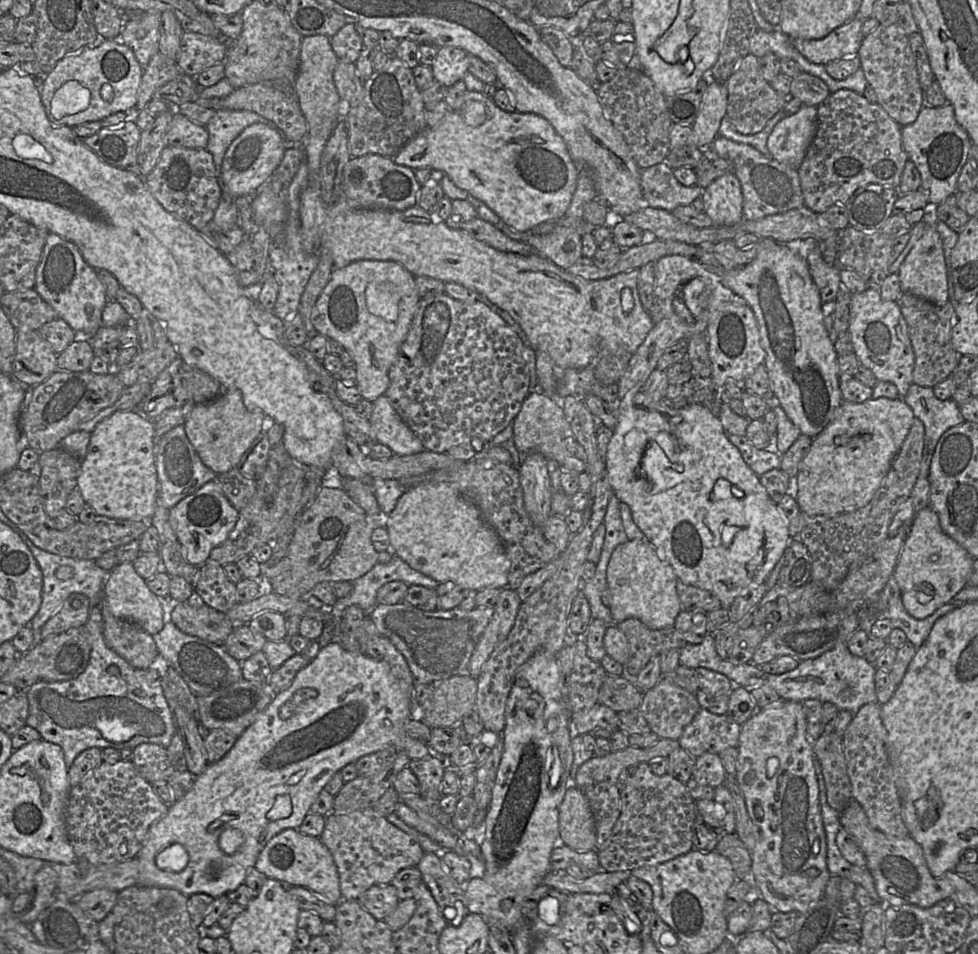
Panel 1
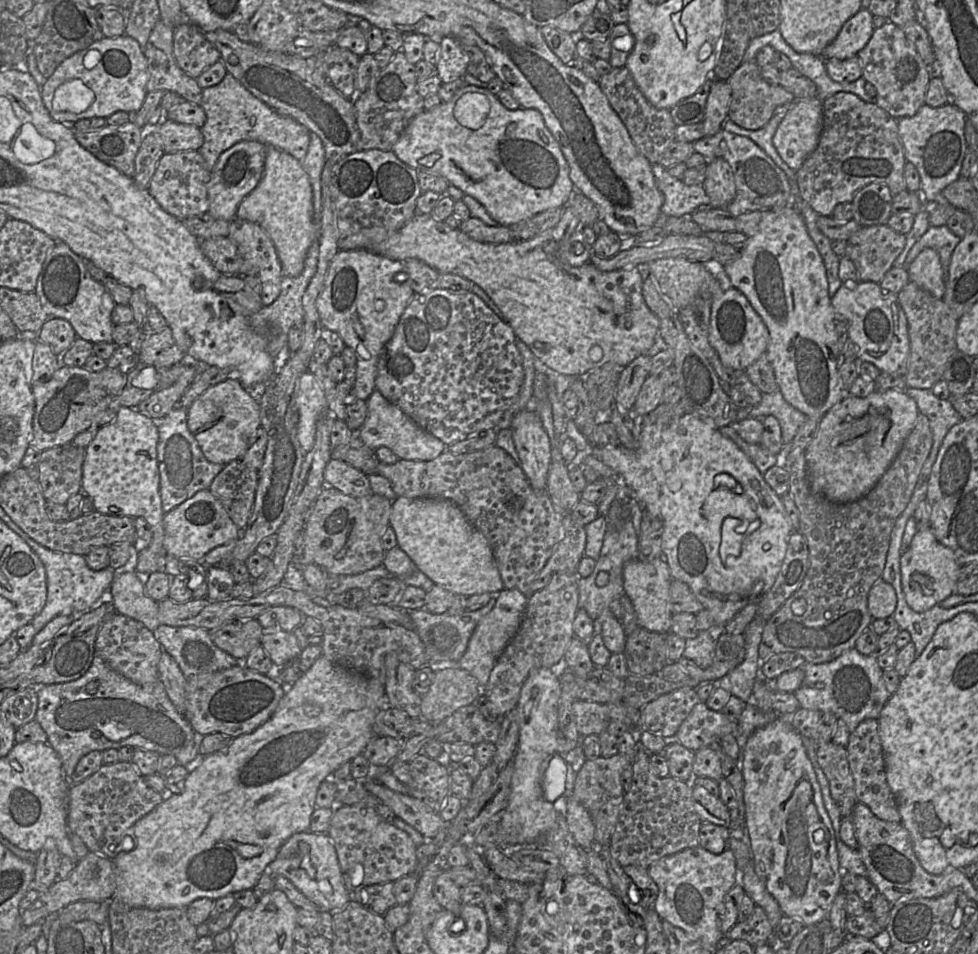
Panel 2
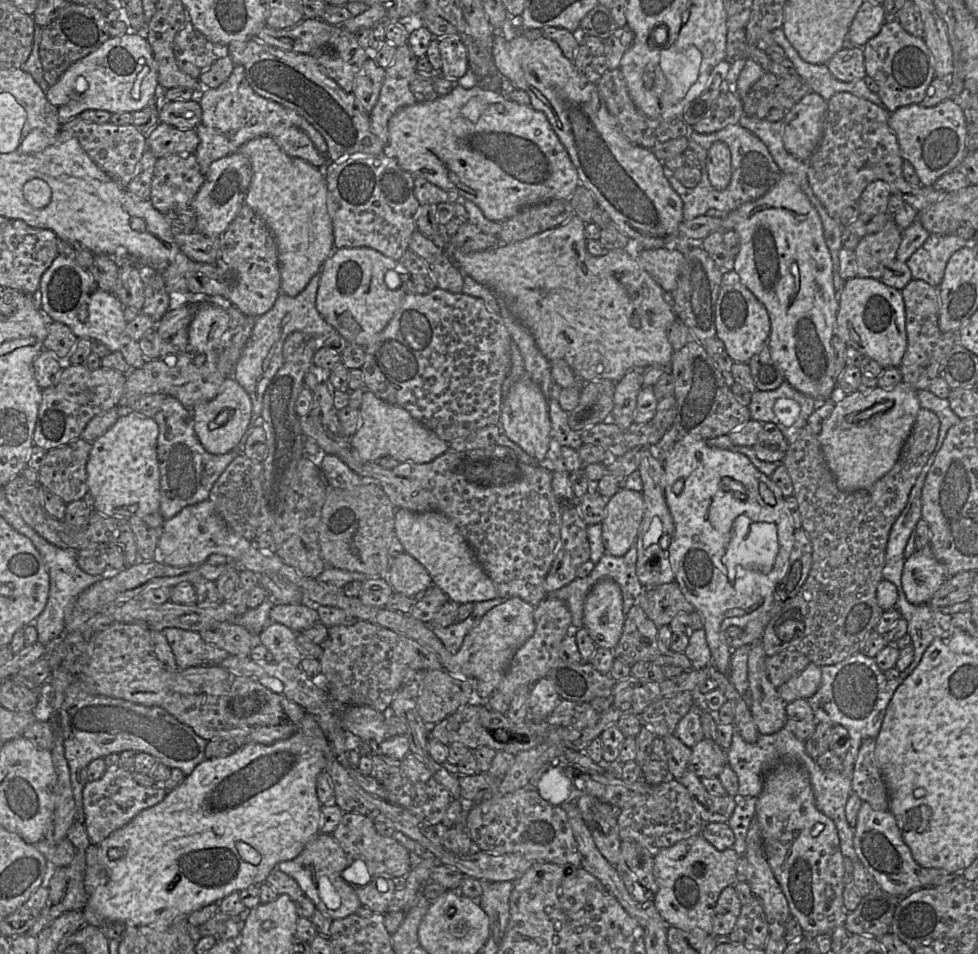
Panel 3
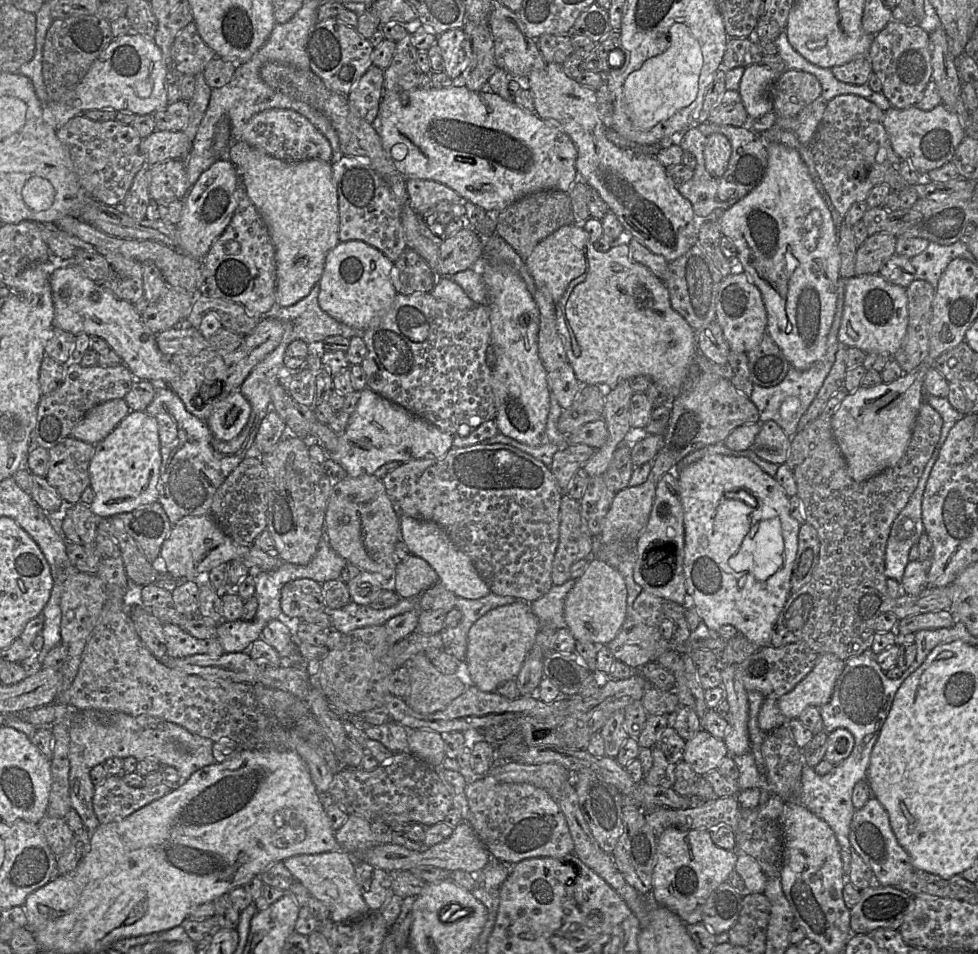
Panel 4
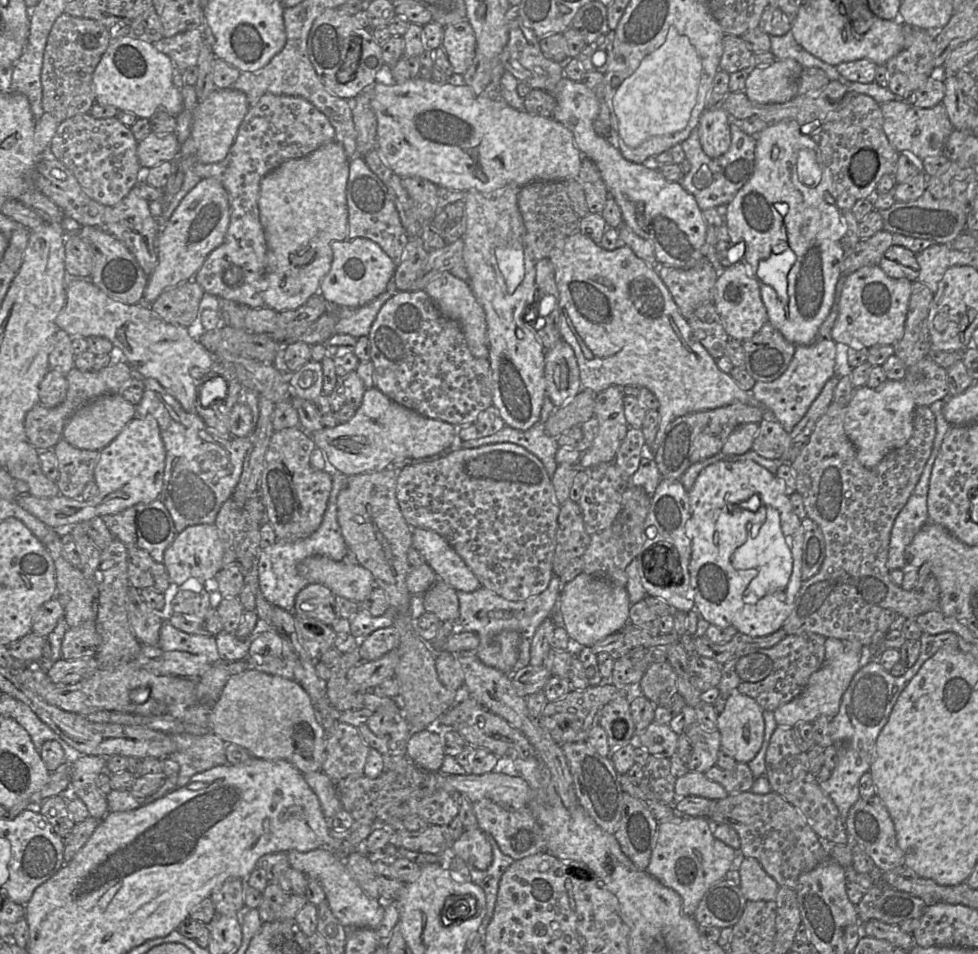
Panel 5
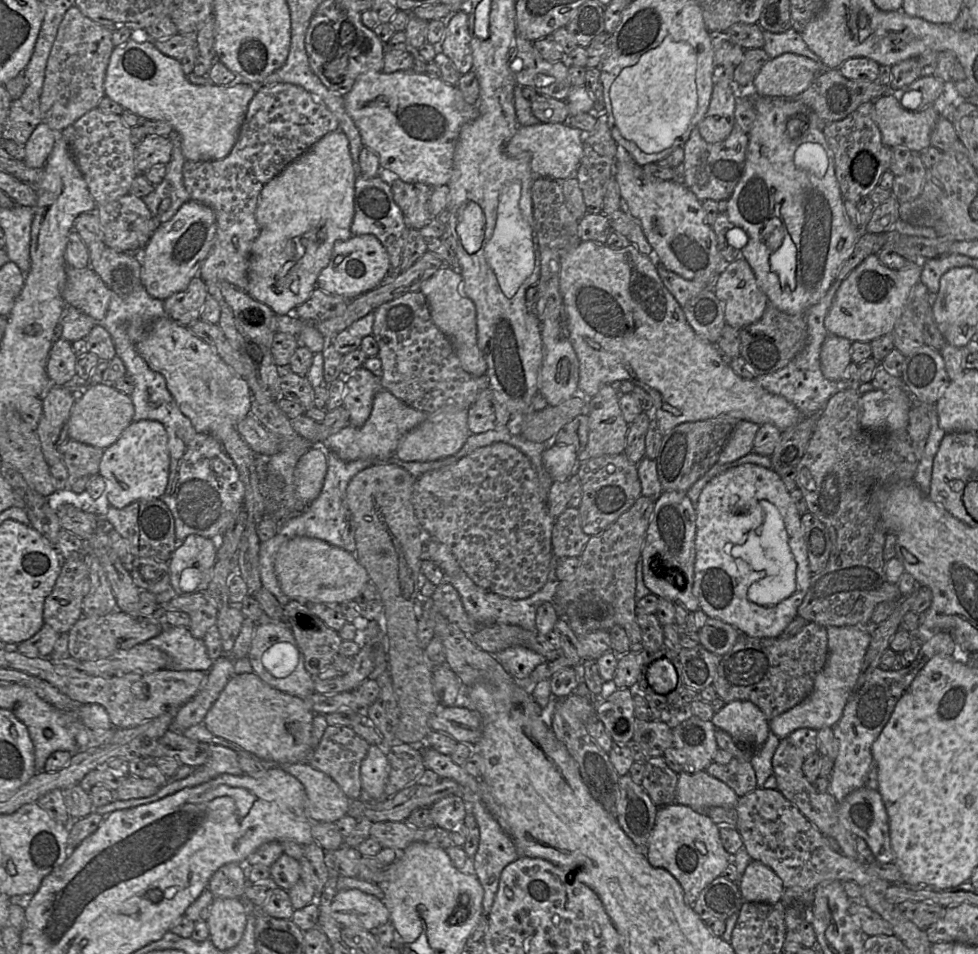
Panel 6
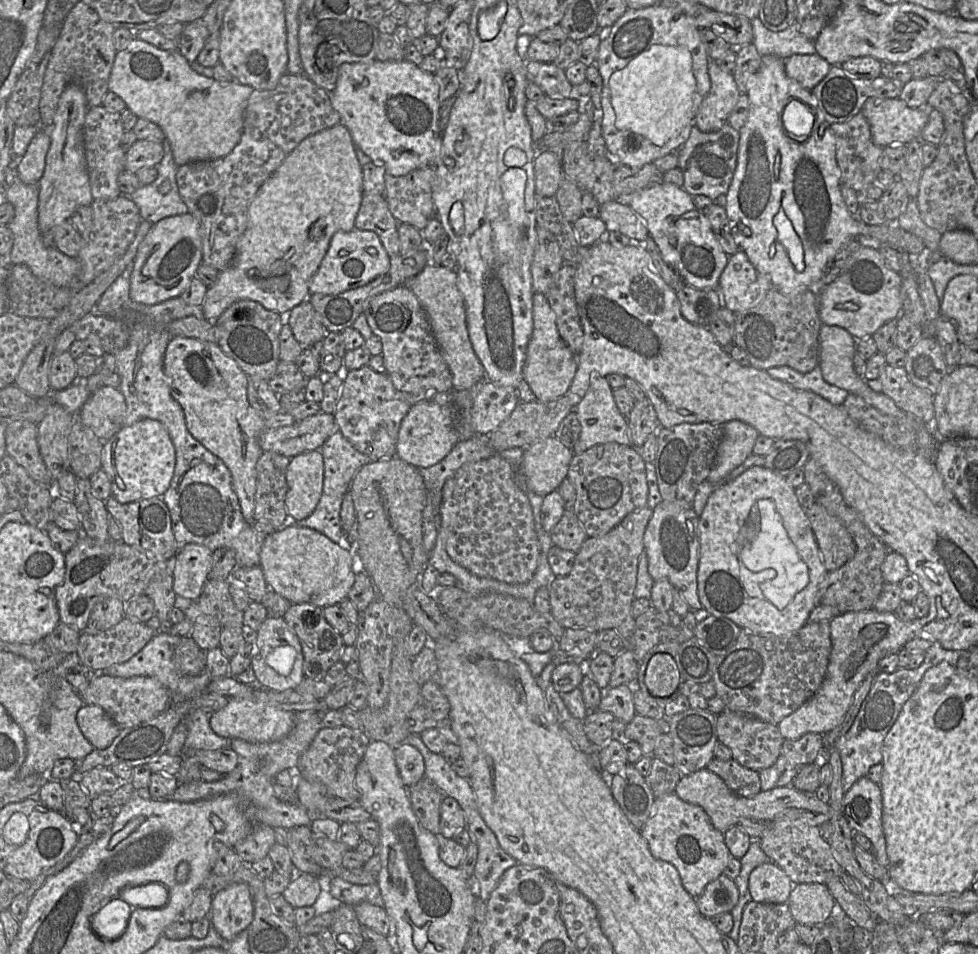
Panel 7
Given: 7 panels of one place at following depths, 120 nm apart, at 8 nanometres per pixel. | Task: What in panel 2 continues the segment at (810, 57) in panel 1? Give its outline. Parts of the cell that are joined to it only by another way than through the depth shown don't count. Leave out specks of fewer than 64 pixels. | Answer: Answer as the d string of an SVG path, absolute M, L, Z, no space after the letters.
M861 8L842 26L836 38L823 50L821 57L846 60L858 54L869 42L874 28L873 15L868 9Z

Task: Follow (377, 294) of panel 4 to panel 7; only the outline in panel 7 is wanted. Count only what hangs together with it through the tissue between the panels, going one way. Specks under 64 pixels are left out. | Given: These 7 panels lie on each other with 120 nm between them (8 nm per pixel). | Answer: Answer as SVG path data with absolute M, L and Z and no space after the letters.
M356 228L349 232L338 231L333 235L329 248L321 261L317 272L310 281L309 291L311 294L336 295L368 284L375 278L385 274L389 268L390 257L376 233L368 230L359 230Z

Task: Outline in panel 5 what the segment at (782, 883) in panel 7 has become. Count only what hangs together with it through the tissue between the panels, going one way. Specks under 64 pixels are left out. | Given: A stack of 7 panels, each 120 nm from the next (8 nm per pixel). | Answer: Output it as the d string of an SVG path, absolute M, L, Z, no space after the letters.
M744 857L738 871L739 887L747 901L775 901L780 886L757 859Z

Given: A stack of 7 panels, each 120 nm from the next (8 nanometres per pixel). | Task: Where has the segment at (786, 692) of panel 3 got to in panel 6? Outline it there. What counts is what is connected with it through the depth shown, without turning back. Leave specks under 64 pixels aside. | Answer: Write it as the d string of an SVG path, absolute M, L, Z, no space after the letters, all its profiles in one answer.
M871 624L869 626L829 626L827 638L827 660L824 668L815 678L811 694L804 701L769 722L770 731L780 740L787 738L799 728L816 731L826 727L833 728L839 722L848 700L855 692L864 656L871 642Z

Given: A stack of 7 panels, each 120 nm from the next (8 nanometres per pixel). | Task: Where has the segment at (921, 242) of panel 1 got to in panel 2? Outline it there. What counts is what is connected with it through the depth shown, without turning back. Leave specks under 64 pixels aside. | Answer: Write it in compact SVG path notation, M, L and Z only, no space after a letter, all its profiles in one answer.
M925 248L907 268L909 282L915 283L937 299L942 299L946 283L940 257L932 248Z

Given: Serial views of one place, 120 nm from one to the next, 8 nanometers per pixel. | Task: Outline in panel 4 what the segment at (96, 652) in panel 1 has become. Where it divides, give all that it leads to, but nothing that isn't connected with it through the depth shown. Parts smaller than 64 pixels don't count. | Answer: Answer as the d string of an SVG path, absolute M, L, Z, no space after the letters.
M75 710L75 713L71 715L68 746L70 761L69 785L72 808L79 814L84 827L92 833L100 824L94 813L92 804L95 785L91 780L90 771L94 766L102 764L112 757L122 759L135 757L138 761L144 758L153 758L162 766L172 766L178 770L180 779L176 785L171 785L177 787L186 782L195 771L216 763L212 752L213 744L214 742L209 738L196 735L178 724L158 717L149 715L131 716L115 711Z

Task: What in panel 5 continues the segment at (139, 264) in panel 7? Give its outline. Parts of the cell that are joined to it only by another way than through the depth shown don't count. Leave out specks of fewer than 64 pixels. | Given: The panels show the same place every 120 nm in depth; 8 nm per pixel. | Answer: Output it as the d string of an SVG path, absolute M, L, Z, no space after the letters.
M215 178L201 179L183 198L157 237L157 265L148 276L143 302L150 306L168 288L193 280L207 256L224 240L230 219L225 189Z

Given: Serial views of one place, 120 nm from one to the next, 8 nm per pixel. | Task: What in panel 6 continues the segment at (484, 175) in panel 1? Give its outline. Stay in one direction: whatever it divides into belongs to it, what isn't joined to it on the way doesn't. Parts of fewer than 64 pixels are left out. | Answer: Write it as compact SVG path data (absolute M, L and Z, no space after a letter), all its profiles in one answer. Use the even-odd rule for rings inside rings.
M414 70L389 74L383 71L367 72L357 78L352 90L343 98L345 109L359 130L364 147L378 156L382 169L389 170L405 183L447 185L452 176L454 151L460 131L465 124L479 116L477 106L468 104L457 86ZM537 123L531 126L519 126L516 134L505 147L505 153L512 158L523 152L530 152L530 166L536 177L564 180L575 176L583 156L585 133L567 123Z

